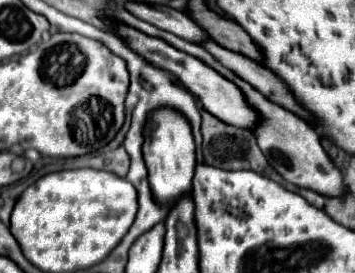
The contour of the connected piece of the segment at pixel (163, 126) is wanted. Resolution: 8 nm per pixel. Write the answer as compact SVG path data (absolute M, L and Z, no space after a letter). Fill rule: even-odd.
M173 109L155 111L151 119L151 135L147 135L147 141L143 145L143 155L149 169L149 185L159 205L169 207L175 199L179 199L179 195L183 195L183 191L191 191L191 181L197 165L195 143L191 127L181 113Z

